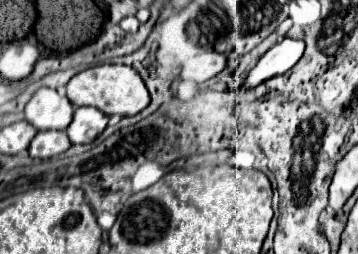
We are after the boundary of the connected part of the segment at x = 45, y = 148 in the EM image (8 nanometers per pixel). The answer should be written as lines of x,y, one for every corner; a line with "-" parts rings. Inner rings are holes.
46,130
46,132
38,132
34,136
34,140
28,146
28,154
32,158
52,158
56,154
62,154
70,148
70,140
66,136
66,132
58,132
58,130

